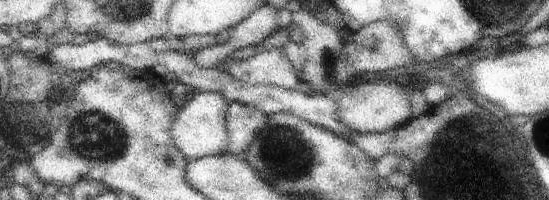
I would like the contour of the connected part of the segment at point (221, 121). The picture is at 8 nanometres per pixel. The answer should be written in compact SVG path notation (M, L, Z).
M192 92L182 104L180 112L172 122L172 142L178 152L190 162L206 156L222 156L228 154L228 130L226 130L226 110L228 102L220 92Z

